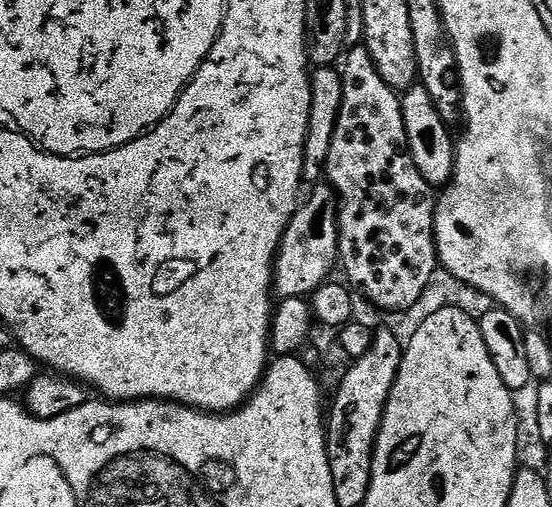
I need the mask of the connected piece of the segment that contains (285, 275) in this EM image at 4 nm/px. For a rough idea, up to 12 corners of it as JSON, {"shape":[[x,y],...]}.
{"shape":[[316,187],[280,241],[272,286],[310,297],[340,257],[338,203]]}

